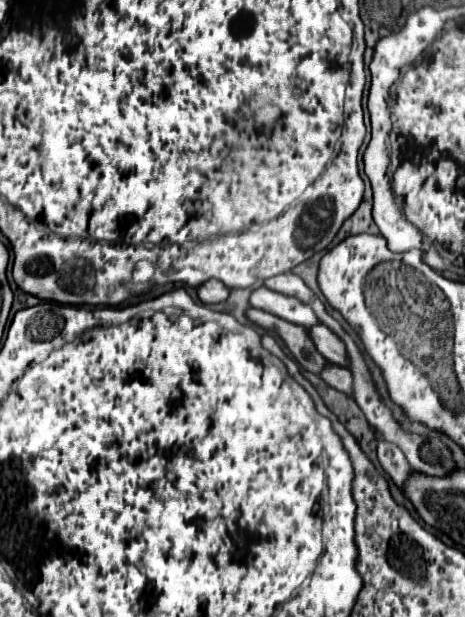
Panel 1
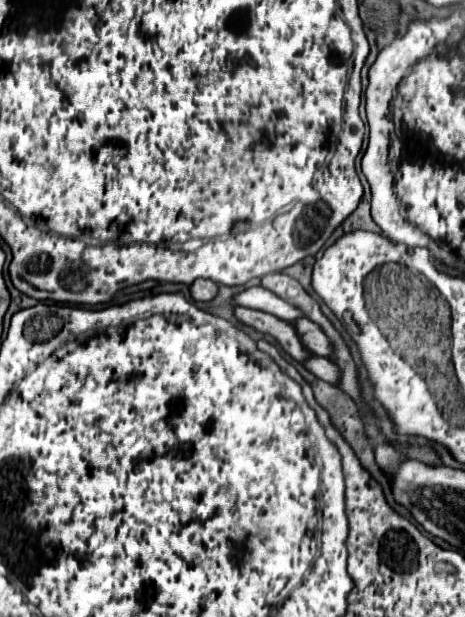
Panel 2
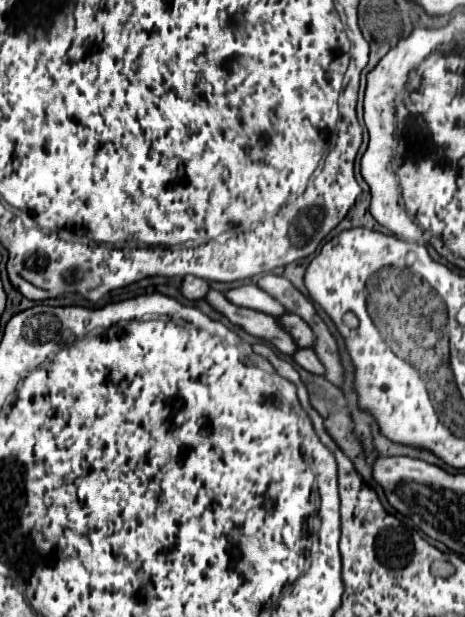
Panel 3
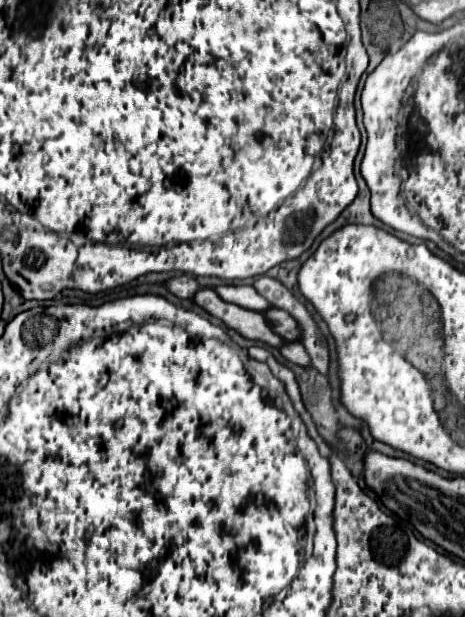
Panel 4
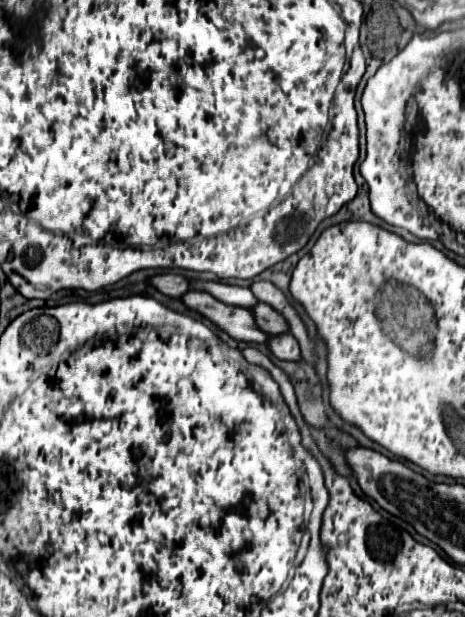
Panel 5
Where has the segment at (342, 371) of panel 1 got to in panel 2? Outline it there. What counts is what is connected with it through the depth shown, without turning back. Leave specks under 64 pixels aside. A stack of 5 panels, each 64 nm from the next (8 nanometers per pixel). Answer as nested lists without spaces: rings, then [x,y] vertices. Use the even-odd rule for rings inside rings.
[[[310,356],[306,358],[304,362],[304,368],[310,370],[314,376],[318,376],[320,380],[326,380],[330,384],[336,384],[338,382],[338,368],[336,364],[332,364],[330,360],[322,358],[322,356]]]

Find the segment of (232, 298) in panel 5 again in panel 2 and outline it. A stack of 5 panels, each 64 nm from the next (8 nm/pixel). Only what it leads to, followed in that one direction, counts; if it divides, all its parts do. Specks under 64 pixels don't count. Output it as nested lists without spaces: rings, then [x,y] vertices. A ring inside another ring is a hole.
[[[262,286],[246,288],[244,292],[240,292],[240,294],[234,296],[234,302],[238,306],[246,306],[246,308],[268,312],[268,314],[280,318],[280,320],[286,320],[286,322],[294,322],[296,318],[302,318],[304,316],[296,306],[280,300],[276,294],[268,292]]]

